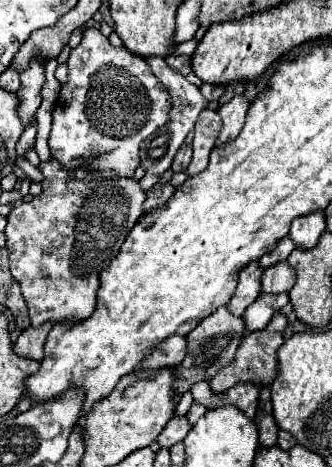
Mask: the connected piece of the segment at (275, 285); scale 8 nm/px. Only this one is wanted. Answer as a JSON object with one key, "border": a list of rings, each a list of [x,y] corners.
{"border":[[[276,263],[264,271],[260,293],[286,293],[296,283],[296,271],[286,263]]]}

